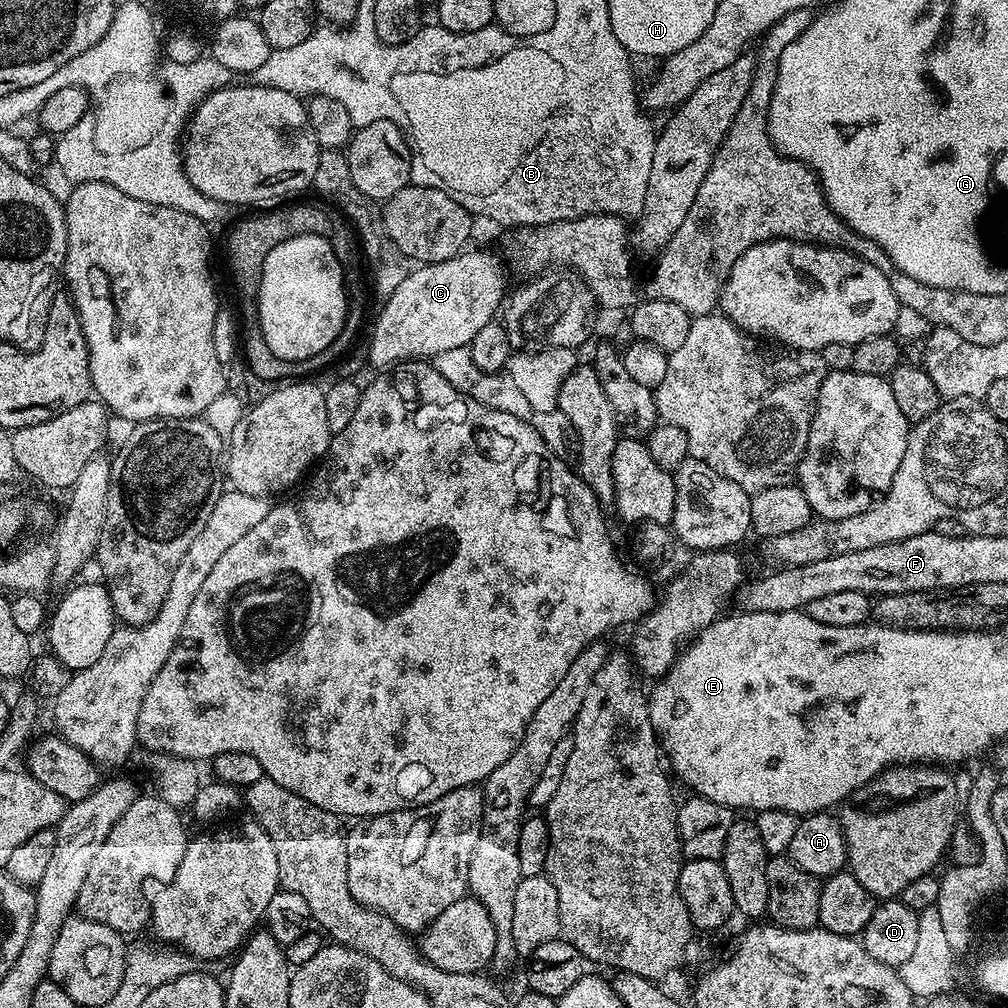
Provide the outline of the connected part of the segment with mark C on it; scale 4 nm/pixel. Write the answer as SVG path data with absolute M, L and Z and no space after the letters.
M465 250L459 256L450 258L446 262L438 262L437 264L420 264L413 267L412 272L406 278L406 282L402 282L402 286L398 286L398 290L394 290L394 294L390 294L390 298L383 301L380 313L376 316L376 325L372 328L372 337L368 340L368 360L376 367L376 370L384 370L389 366L395 366L405 360L424 360L425 358L434 358L438 354L442 354L442 350L454 350L455 348L469 347L474 338L474 334L478 334L478 330L482 330L482 326L493 323L497 319L498 313L501 311L502 305L506 300L506 291L504 292L504 272L506 273L506 264L499 255L496 256L492 252L472 252L473 250Z

